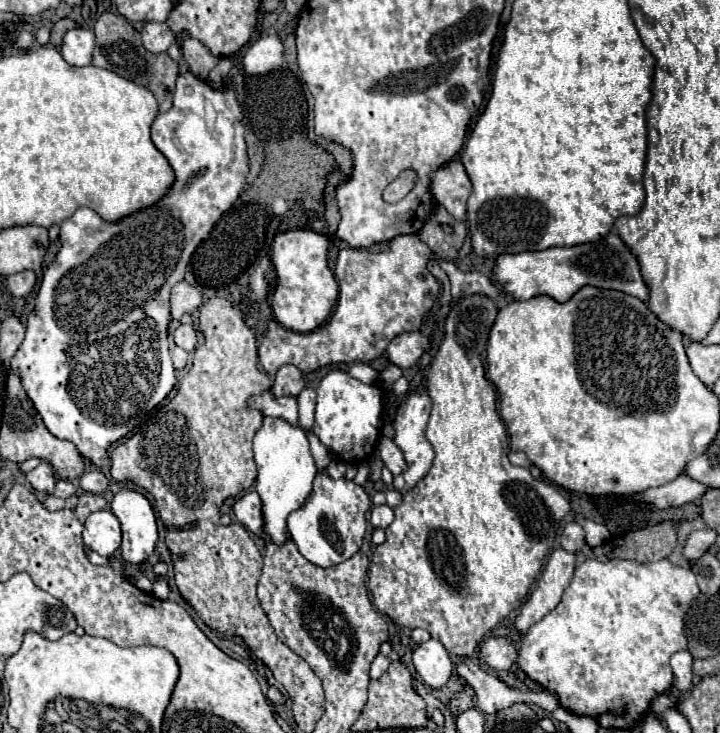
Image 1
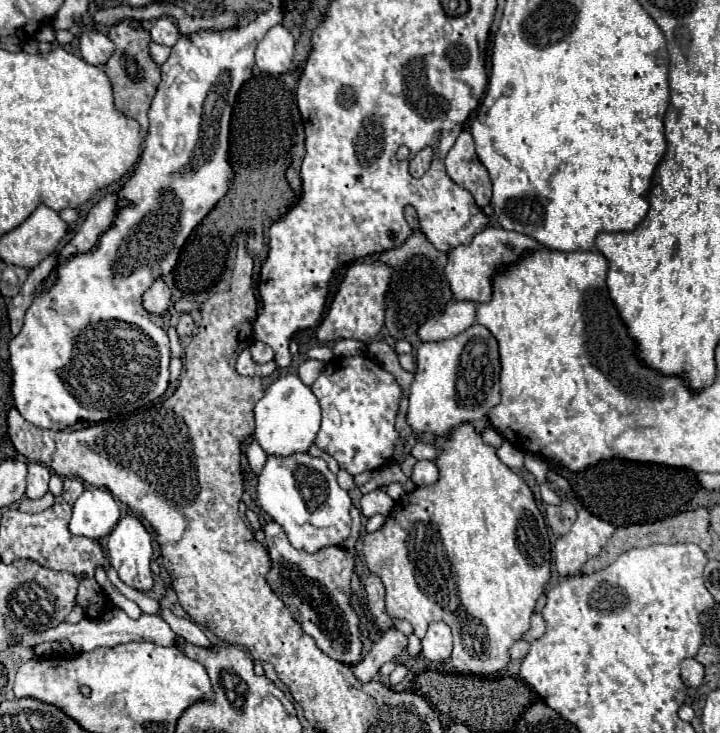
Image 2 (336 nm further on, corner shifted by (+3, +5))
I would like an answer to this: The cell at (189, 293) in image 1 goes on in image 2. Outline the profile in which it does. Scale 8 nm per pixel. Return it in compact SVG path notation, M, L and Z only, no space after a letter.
M161 278L155 280L155 284L143 294L143 306L151 314L163 316L171 308L171 304L173 304L171 302L171 290L167 288L167 284Z

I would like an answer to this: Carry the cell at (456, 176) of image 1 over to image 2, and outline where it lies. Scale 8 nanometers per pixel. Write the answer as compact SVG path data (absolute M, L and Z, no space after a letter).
M463 130L455 142L455 146L449 150L445 156L445 170L447 176L461 188L469 190L477 202L479 208L489 204L491 198L491 180L483 164L475 158L473 164L473 154L475 154L475 144L469 134L469 130Z

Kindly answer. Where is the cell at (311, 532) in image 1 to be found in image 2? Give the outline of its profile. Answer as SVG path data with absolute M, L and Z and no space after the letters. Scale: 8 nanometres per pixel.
M309 454L287 458L269 456L257 482L257 504L285 530L293 548L319 552L329 546L339 546L349 538L351 498L337 484L337 476L327 468L323 458Z

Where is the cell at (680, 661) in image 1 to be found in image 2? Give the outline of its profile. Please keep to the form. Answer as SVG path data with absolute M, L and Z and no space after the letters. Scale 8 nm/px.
M685 658L681 662L681 678L685 686L699 688L699 684L703 682L703 664L699 664L695 658Z

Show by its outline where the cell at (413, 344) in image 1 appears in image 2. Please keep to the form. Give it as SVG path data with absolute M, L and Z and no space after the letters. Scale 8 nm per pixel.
M453 302L447 306L445 312L427 320L417 330L417 334L423 342L441 342L453 338L475 324L475 310L477 306L471 302Z

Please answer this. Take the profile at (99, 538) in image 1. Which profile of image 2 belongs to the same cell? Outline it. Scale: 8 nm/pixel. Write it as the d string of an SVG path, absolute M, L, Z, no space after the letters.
M101 488L85 490L73 504L69 530L77 536L87 536L91 540L105 538L115 528L119 516L119 504L111 496L111 492Z

